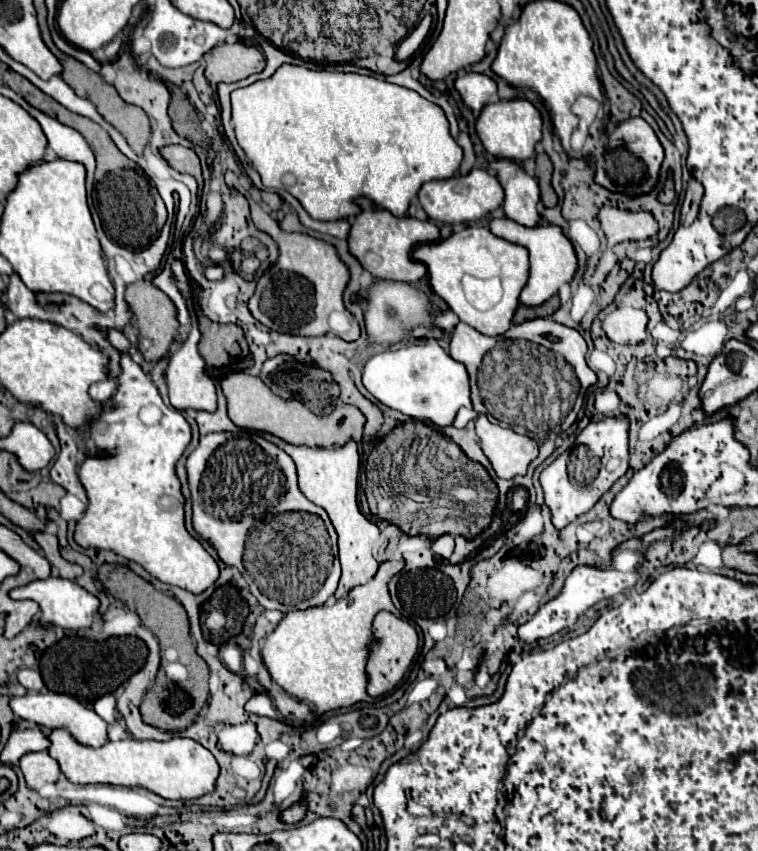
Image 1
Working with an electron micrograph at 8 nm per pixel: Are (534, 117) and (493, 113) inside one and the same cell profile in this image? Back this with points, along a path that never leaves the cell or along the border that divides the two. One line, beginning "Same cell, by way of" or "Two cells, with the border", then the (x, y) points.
Same cell, by way of (514, 126)

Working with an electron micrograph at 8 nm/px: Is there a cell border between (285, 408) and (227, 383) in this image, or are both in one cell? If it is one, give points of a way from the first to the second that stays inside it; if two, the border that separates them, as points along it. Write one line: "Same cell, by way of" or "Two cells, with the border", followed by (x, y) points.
Same cell, by way of (256, 398)

